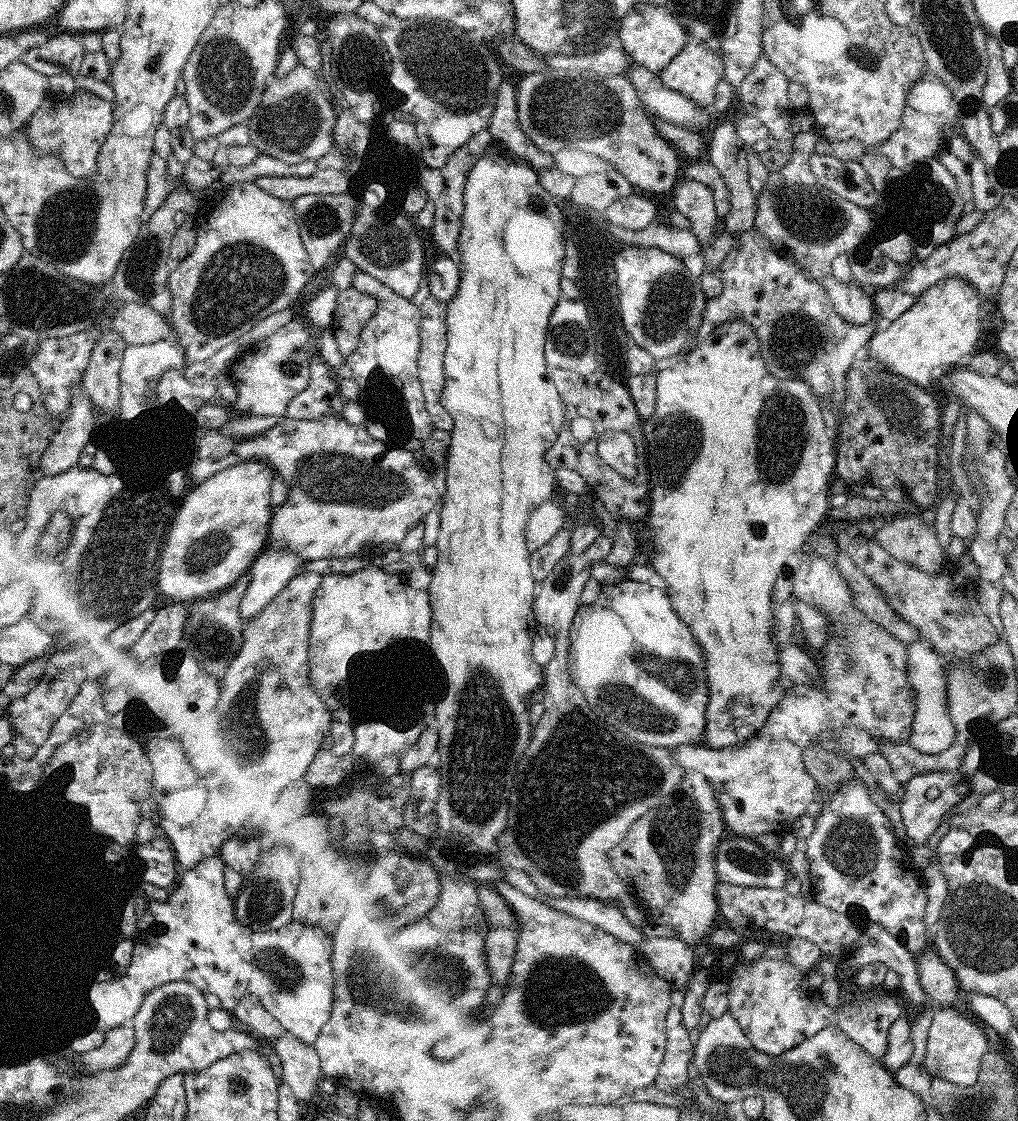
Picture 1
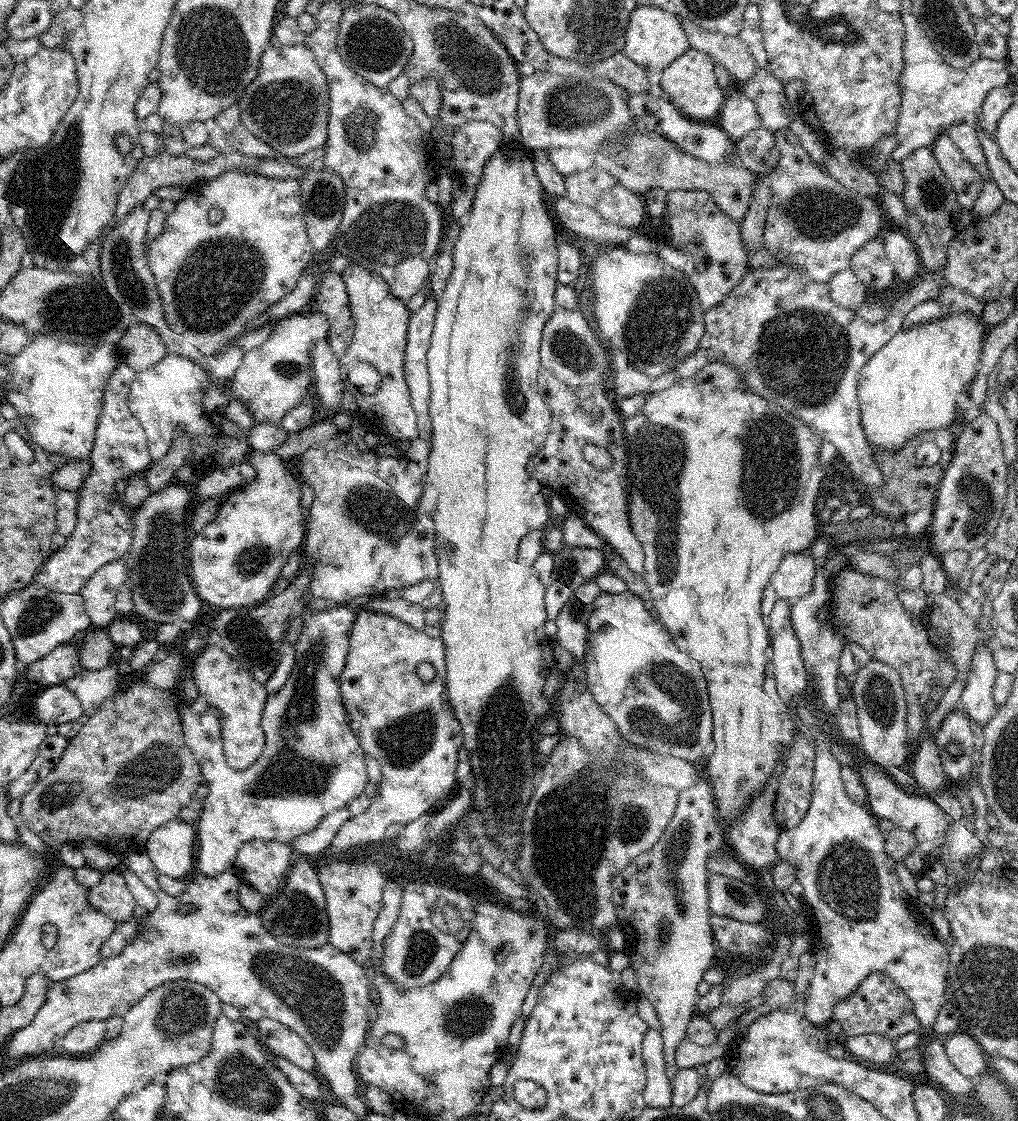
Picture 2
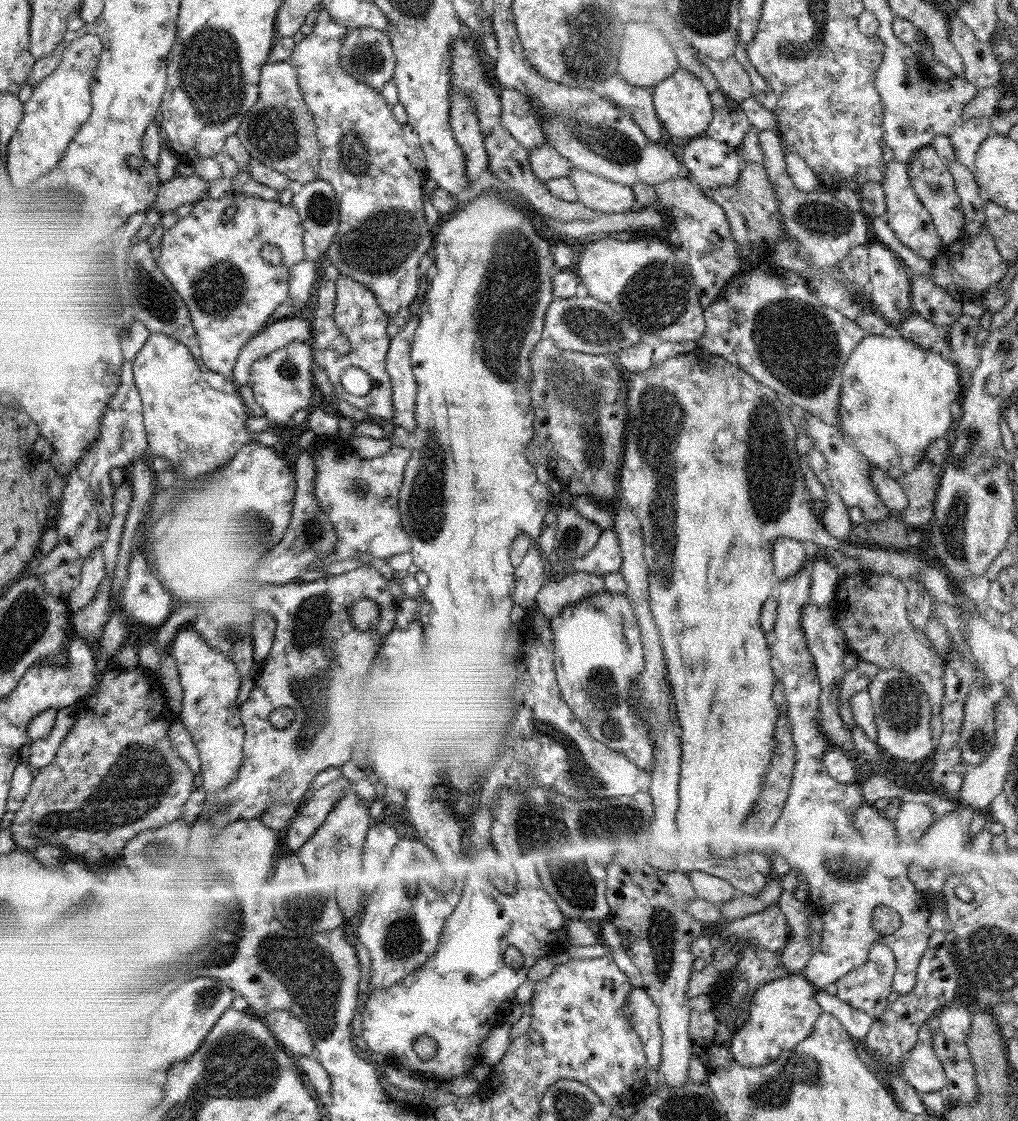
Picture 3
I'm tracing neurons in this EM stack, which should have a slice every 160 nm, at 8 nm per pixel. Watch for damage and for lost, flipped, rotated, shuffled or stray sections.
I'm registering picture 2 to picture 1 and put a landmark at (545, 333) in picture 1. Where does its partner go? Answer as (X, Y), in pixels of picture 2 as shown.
(538, 338)

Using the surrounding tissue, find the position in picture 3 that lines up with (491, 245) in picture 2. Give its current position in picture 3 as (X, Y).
(485, 242)

